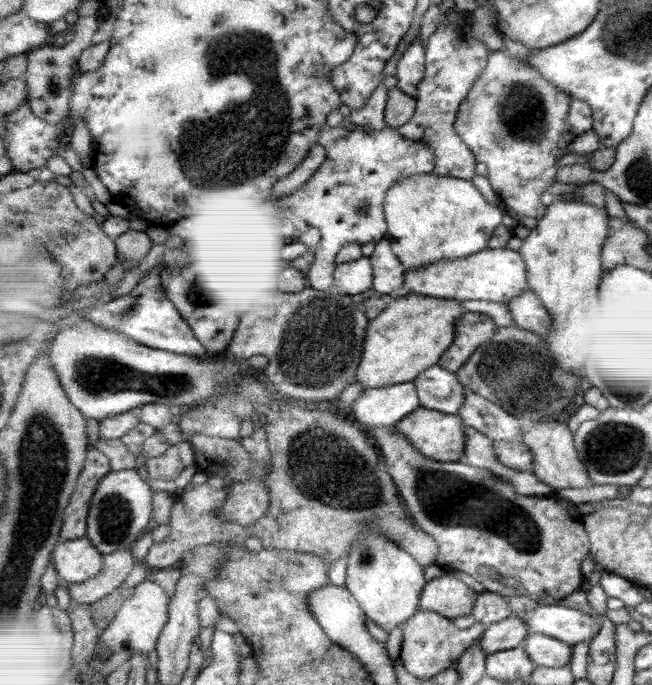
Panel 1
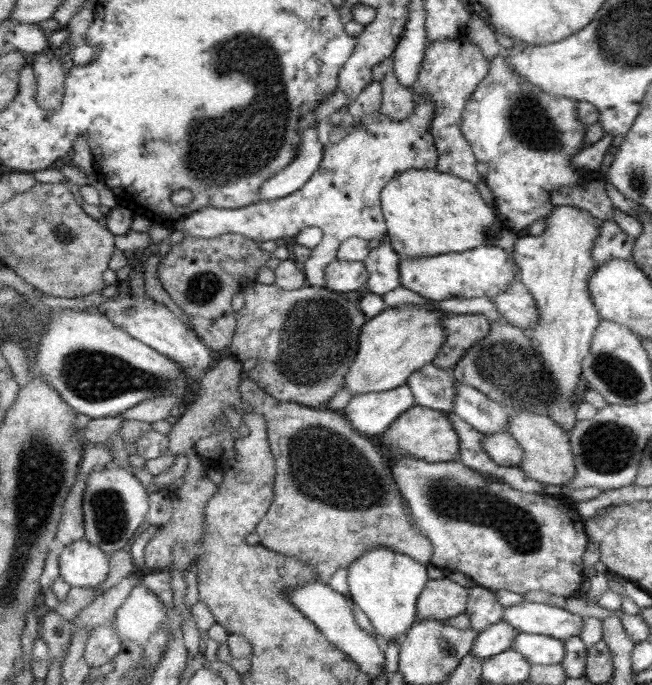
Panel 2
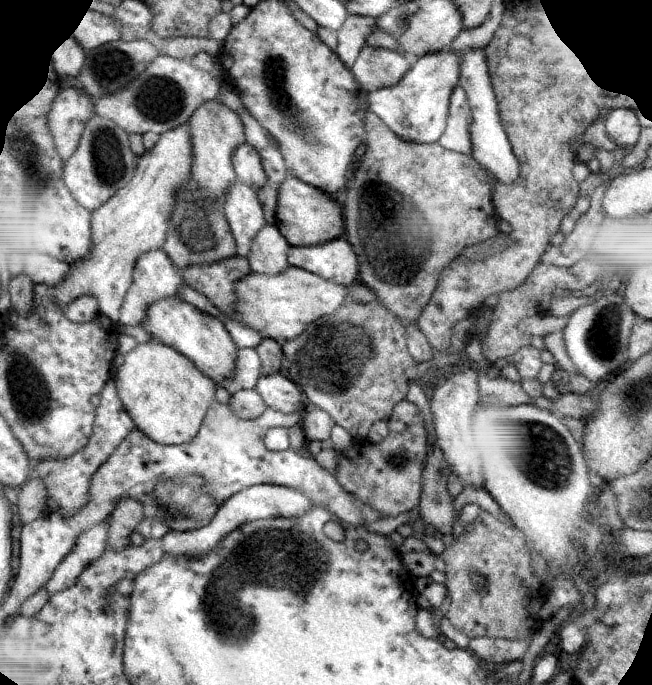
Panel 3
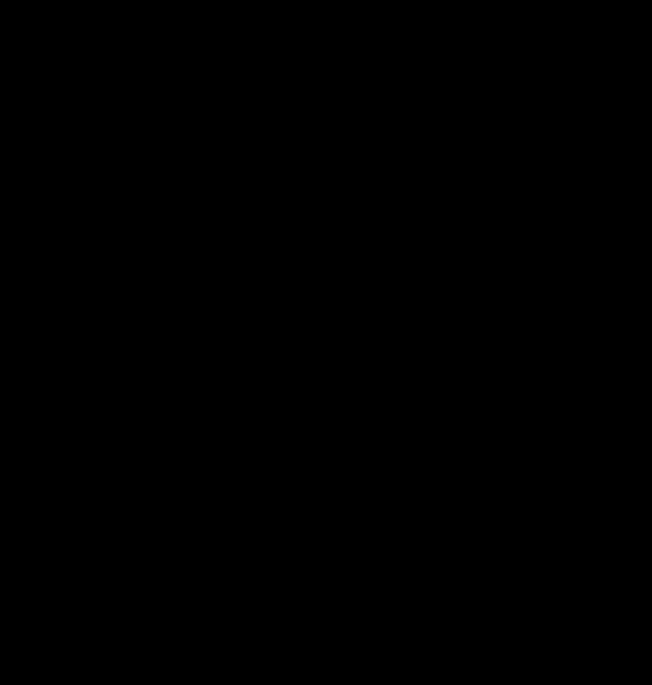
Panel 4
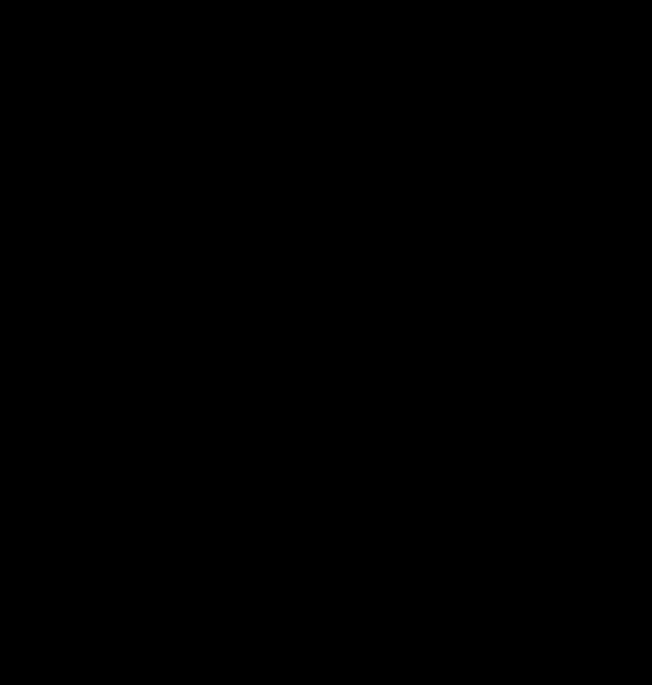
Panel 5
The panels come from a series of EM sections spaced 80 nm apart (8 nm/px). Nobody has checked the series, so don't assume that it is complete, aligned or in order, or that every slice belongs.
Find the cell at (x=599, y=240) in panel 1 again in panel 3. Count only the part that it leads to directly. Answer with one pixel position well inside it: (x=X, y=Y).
(x=132, y=219)

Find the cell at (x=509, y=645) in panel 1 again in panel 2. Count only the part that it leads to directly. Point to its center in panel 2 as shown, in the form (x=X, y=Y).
(x=500, y=638)

